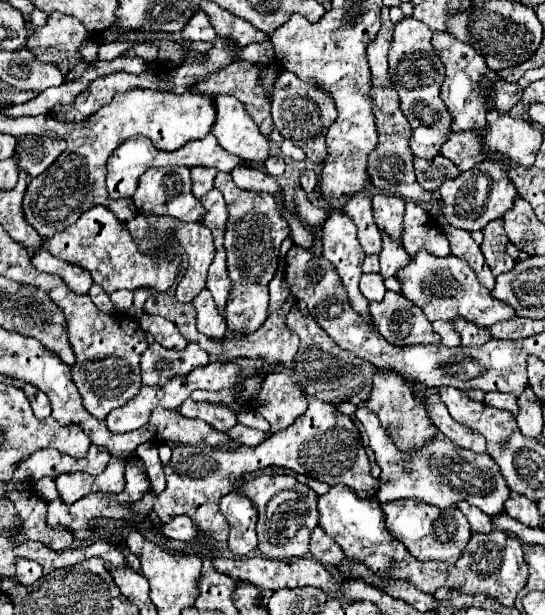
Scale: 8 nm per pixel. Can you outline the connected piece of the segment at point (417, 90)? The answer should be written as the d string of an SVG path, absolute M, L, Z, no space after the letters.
M404 17L396 23L392 47L388 51L388 63L390 63L390 79L400 95L400 109L404 111L404 117L410 123L412 135L410 135L410 151L414 157L420 159L432 159L438 155L442 143L452 133L450 129L450 113L440 99L440 85L444 81L444 65L436 51L430 45L432 31L416 21L414 17Z

